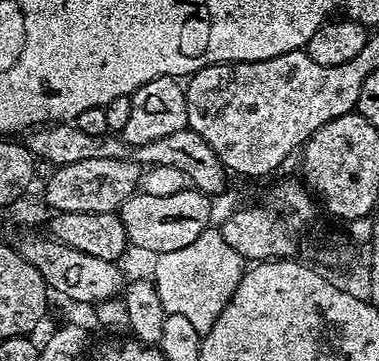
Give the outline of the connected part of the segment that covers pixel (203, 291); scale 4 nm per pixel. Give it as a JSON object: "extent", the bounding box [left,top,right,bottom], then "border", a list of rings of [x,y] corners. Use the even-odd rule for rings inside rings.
{"extent":[153,227,245,334],"border":[[[215,227],[207,229],[180,250],[158,254],[154,261],[153,280],[163,309],[167,313],[184,316],[201,334],[212,329],[245,272],[244,258],[229,246],[222,232]]]}

